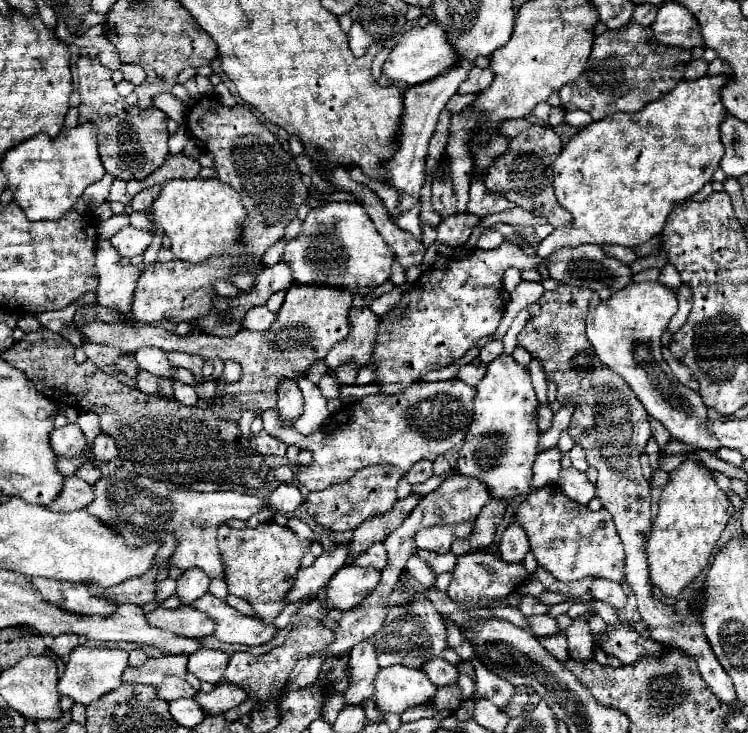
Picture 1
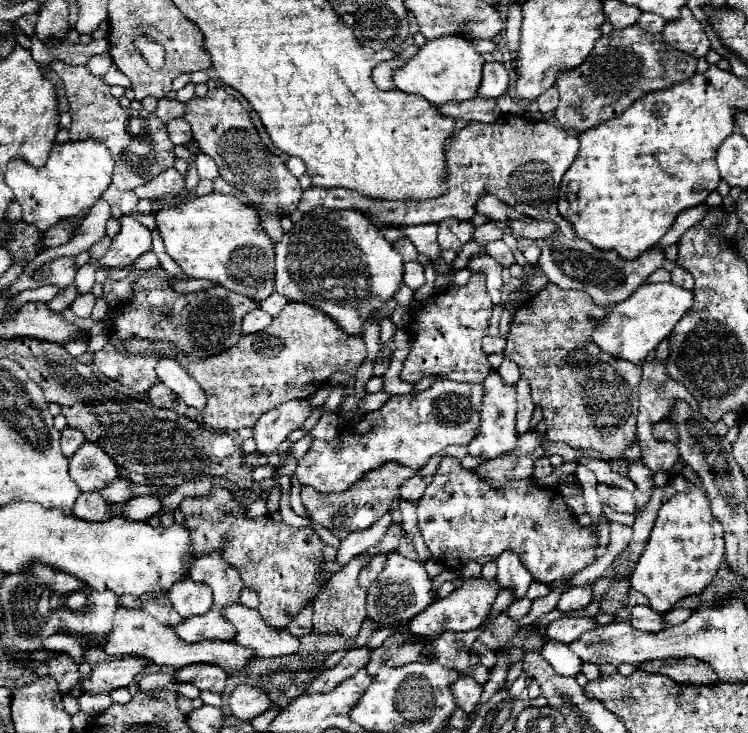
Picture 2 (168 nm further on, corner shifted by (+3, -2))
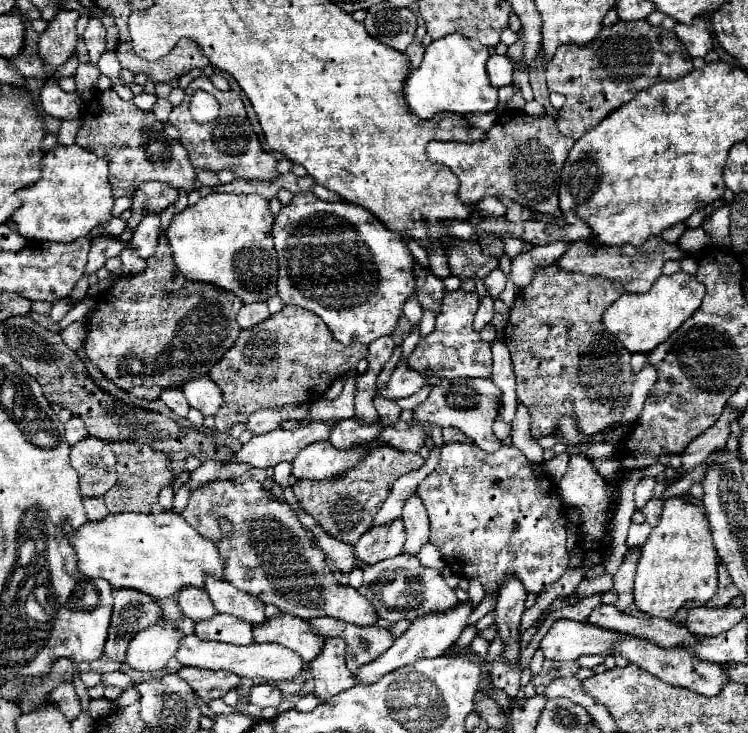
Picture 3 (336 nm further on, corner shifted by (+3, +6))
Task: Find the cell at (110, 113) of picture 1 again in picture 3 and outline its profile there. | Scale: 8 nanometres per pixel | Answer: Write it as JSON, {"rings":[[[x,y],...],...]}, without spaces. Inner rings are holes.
{"rings":[[[105,92],[85,104],[81,120],[83,126],[75,144],[109,160],[109,182],[113,188],[135,190],[147,180],[161,180],[173,184],[177,190],[195,190],[195,170],[185,148],[167,136],[165,126],[155,120],[153,112],[139,110],[133,102],[121,100],[115,92]]]}

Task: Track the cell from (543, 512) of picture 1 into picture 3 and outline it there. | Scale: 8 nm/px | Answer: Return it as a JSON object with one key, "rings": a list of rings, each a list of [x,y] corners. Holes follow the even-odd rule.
{"rings":[[[455,442],[441,448],[441,462],[421,484],[417,494],[427,508],[431,520],[431,544],[439,548],[445,564],[459,574],[477,574],[485,594],[497,596],[507,576],[523,582],[527,594],[539,594],[549,584],[557,582],[565,566],[565,506],[553,480],[549,480],[541,466],[529,462],[515,446],[501,446],[497,452],[485,452],[475,444]]]}

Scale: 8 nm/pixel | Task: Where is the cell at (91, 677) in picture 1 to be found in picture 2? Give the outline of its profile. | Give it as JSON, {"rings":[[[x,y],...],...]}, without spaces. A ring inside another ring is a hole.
{"rings":[[[125,656],[125,658],[109,658],[105,662],[99,662],[93,666],[89,678],[79,680],[79,686],[83,688],[83,694],[97,696],[97,694],[111,694],[115,688],[129,686],[129,682],[145,668],[149,662],[137,656]]]}

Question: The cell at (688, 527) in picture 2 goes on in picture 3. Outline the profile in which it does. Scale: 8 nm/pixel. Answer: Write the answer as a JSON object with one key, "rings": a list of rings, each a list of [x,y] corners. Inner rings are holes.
{"rings":[[[681,498],[665,500],[663,516],[657,528],[651,530],[645,546],[641,548],[641,558],[637,562],[637,576],[635,576],[635,606],[639,612],[647,616],[657,616],[665,620],[673,620],[675,614],[687,602],[707,602],[717,592],[717,552],[711,538],[709,522],[699,506],[689,504]]]}

